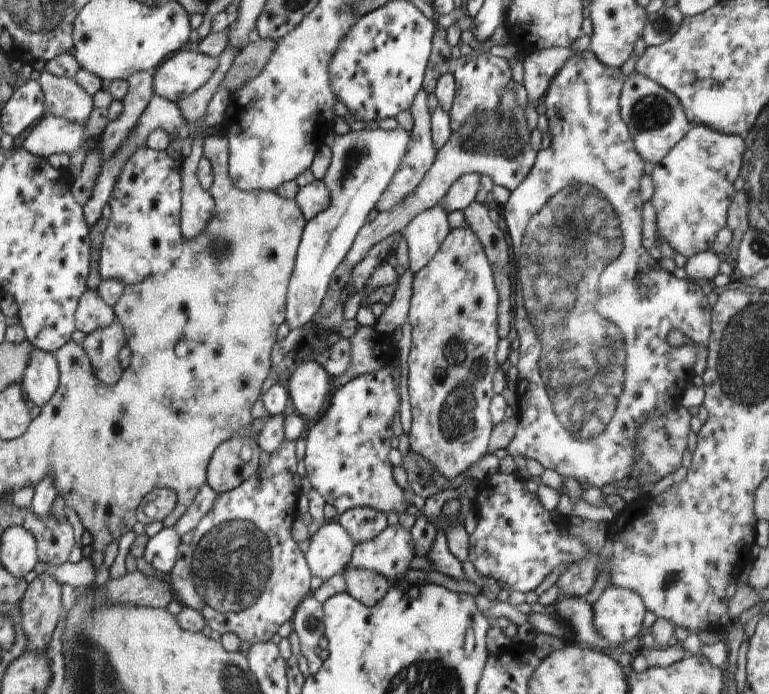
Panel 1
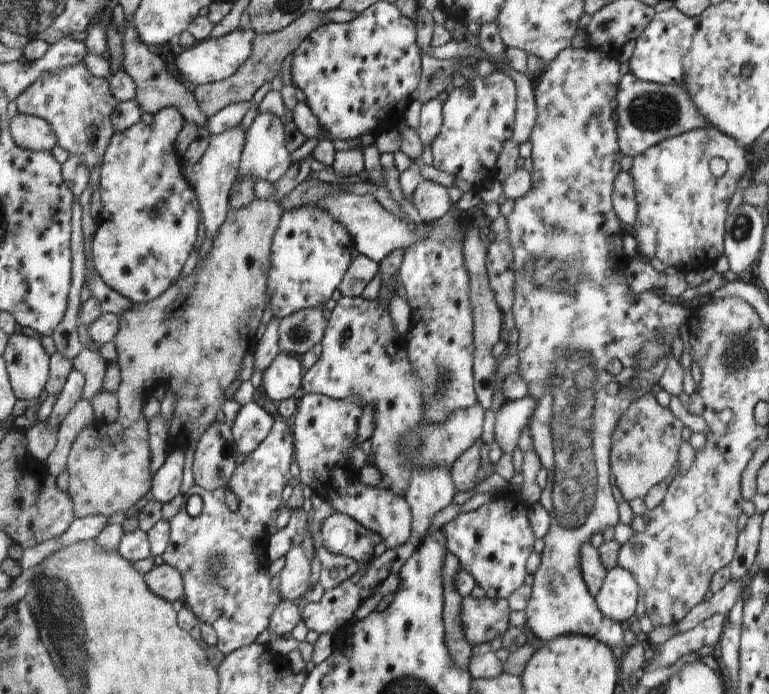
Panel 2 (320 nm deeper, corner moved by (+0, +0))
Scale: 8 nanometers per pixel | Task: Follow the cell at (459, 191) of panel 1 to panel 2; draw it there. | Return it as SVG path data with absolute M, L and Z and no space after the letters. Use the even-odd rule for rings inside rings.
M422 180L411 194L411 203L425 224L441 219L450 208L448 190L434 181Z

